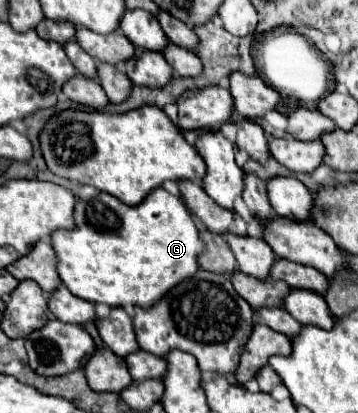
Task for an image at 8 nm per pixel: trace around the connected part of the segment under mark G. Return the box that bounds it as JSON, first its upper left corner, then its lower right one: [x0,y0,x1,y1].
[52,187,204,307]

